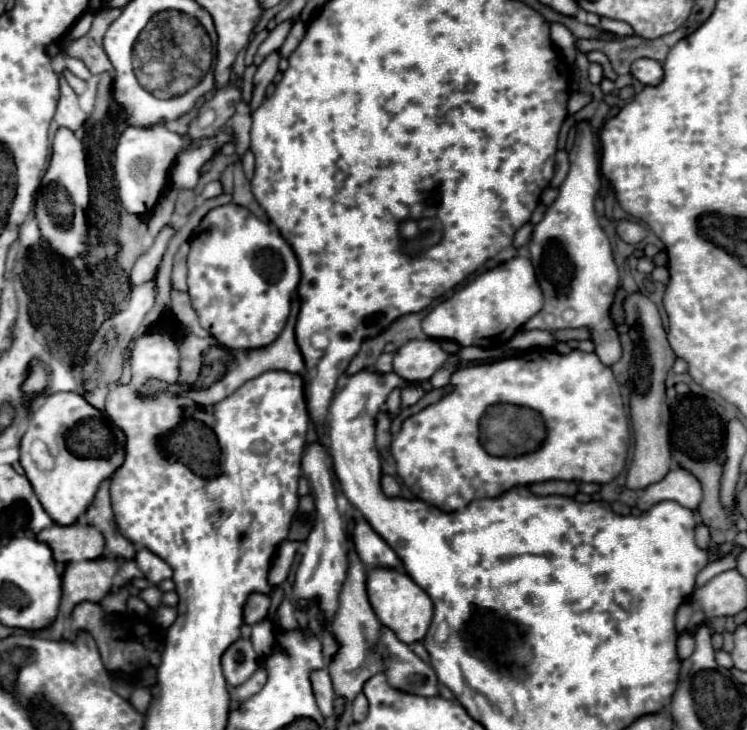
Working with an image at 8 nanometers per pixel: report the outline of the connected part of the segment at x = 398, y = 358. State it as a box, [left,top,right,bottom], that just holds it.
[394,338,446,382]

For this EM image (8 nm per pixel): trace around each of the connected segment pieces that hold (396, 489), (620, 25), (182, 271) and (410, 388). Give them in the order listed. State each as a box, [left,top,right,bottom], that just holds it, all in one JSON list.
[[382,476,400,498],[600,18,634,36],[172,242,190,290],[402,384,424,408]]

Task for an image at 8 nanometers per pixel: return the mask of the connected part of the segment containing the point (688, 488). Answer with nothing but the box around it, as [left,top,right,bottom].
[638,470,702,512]

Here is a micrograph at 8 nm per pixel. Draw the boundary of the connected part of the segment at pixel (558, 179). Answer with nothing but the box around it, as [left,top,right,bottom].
[550,150,568,188]

